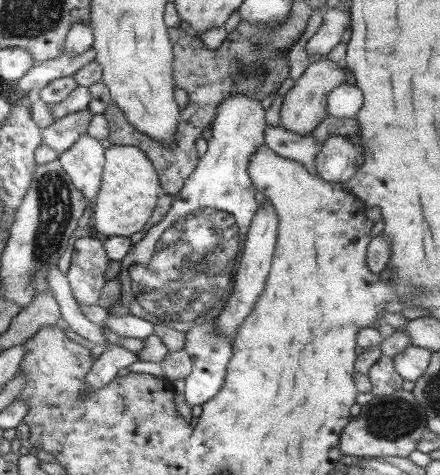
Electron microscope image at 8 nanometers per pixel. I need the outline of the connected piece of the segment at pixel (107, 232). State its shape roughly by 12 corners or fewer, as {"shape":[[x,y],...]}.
{"shape":[[104,150],[93,228],[130,237],[163,194],[147,154]]}

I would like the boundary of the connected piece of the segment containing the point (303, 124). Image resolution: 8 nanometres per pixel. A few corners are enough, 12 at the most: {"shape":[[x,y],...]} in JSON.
{"shape":[[328,59],[309,63],[285,93],[279,127],[303,136],[345,83]]}

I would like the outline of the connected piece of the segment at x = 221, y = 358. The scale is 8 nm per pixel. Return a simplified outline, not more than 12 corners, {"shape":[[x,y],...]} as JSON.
{"shape":[[214,321],[185,334],[191,372],[184,378],[189,406],[219,392],[232,358],[231,337]]}

